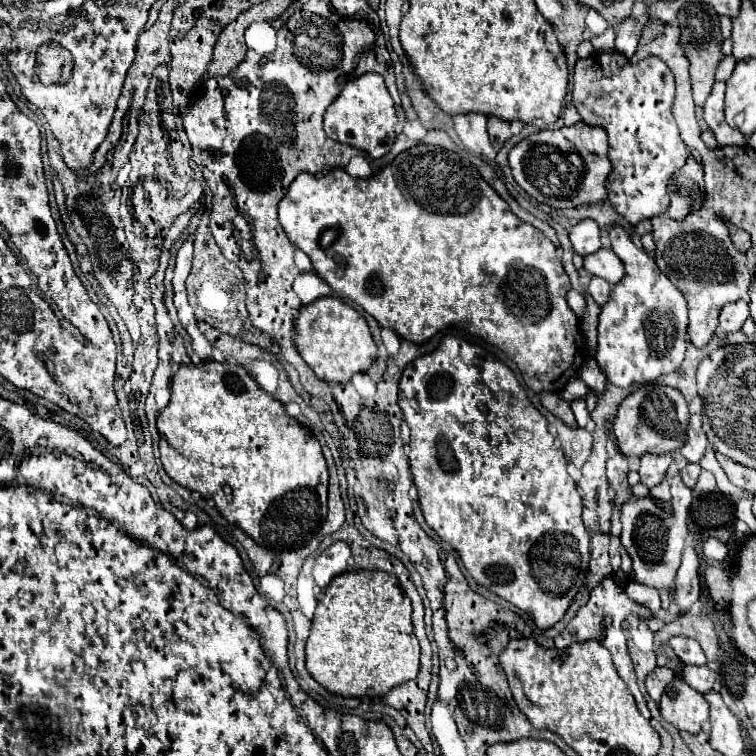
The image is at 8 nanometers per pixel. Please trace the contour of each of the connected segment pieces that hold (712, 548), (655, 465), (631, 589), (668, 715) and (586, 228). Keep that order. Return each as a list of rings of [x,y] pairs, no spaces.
[[[714,537],[708,538],[703,544],[702,554],[705,557],[711,557],[718,561],[723,561],[728,554],[727,543]]]
[[[646,454],[646,456],[642,456],[640,470],[638,470],[642,484],[648,488],[658,486],[664,480],[670,462],[672,462],[670,454]]]
[[[630,580],[624,592],[630,600],[648,608],[652,614],[656,614],[660,610],[660,594],[654,594],[654,590],[646,590],[646,586],[638,586],[638,582]]]
[[[678,676],[670,682],[670,686],[666,686],[660,700],[662,718],[678,730],[686,730],[690,734],[702,732],[708,720],[708,708],[710,706],[704,696]]]
[[[594,220],[578,222],[570,232],[570,242],[572,242],[572,248],[580,256],[594,254],[602,246],[600,244],[600,228],[598,228],[598,224]]]

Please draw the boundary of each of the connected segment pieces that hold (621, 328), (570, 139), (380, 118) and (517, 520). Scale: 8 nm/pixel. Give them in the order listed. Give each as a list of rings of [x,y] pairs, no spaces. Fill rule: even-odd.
[[[614,226],[610,230],[610,242],[612,250],[626,266],[626,274],[614,286],[610,302],[606,302],[600,312],[598,344],[592,348],[592,354],[610,384],[628,388],[632,384],[652,382],[674,372],[682,364],[686,352],[688,310],[682,294],[678,294],[672,282],[658,270],[644,248],[634,246],[624,228]]]
[[[578,122],[558,130],[542,130],[518,142],[510,154],[514,180],[538,202],[552,208],[578,208],[606,200],[606,180],[612,172],[608,160],[608,138],[600,126]]]
[[[366,72],[350,80],[324,114],[324,132],[332,140],[364,150],[370,158],[382,158],[390,152],[396,138],[394,124],[396,114],[392,98],[386,90],[386,84],[382,82],[382,76],[376,72]]]
[[[448,334],[438,350],[434,350],[432,354],[424,354],[416,358],[410,366],[406,366],[400,378],[398,406],[402,408],[404,420],[410,426],[410,470],[412,470],[414,484],[418,488],[418,502],[428,526],[460,554],[462,564],[466,566],[470,576],[480,586],[486,586],[490,592],[502,596],[504,600],[512,602],[514,606],[530,614],[536,626],[546,630],[554,626],[558,620],[562,620],[568,604],[572,602],[576,592],[584,586],[584,572],[588,570],[588,560],[590,560],[590,550],[588,550],[590,538],[582,524],[582,498],[578,494],[576,482],[570,478],[566,470],[566,458],[562,450],[556,448],[554,438],[548,432],[546,418],[538,410],[534,410],[526,392],[518,384],[514,372],[508,366],[504,366],[500,360],[496,360],[494,356],[490,358],[490,356],[492,354],[488,354],[488,350],[480,348],[478,344],[472,344],[464,338]]]

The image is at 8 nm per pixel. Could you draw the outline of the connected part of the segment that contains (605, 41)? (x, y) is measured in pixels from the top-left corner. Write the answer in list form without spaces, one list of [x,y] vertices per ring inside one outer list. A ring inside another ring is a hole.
[[[608,28],[602,36],[592,38],[592,46],[596,52],[610,52],[610,50],[614,50],[614,38],[616,38],[614,30]]]

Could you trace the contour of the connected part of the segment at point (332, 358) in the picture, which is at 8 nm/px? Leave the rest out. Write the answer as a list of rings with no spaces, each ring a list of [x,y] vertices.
[[[324,296],[308,306],[302,306],[294,328],[300,356],[314,374],[328,384],[346,384],[354,374],[366,372],[376,360],[378,348],[370,336],[364,316],[336,296]]]

